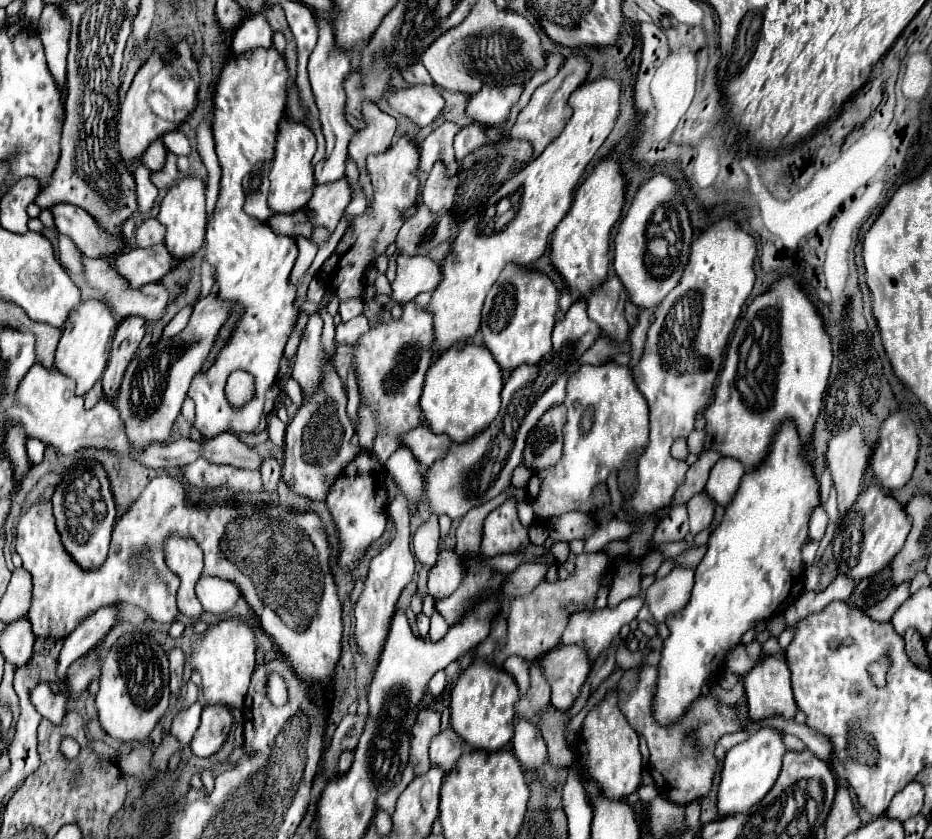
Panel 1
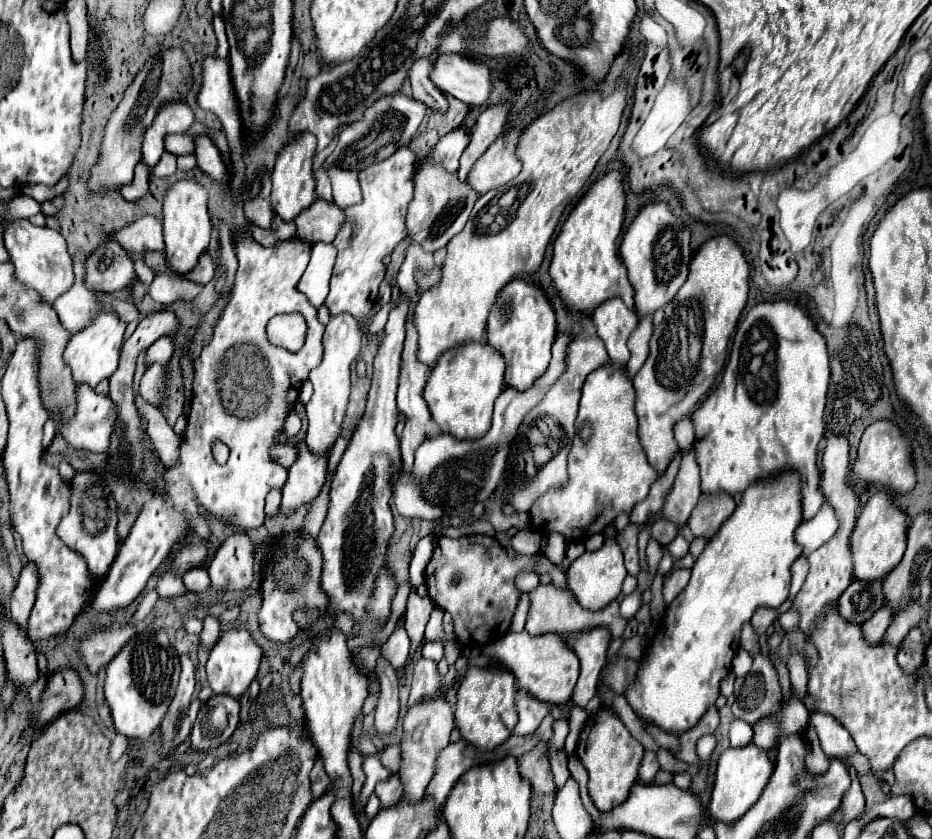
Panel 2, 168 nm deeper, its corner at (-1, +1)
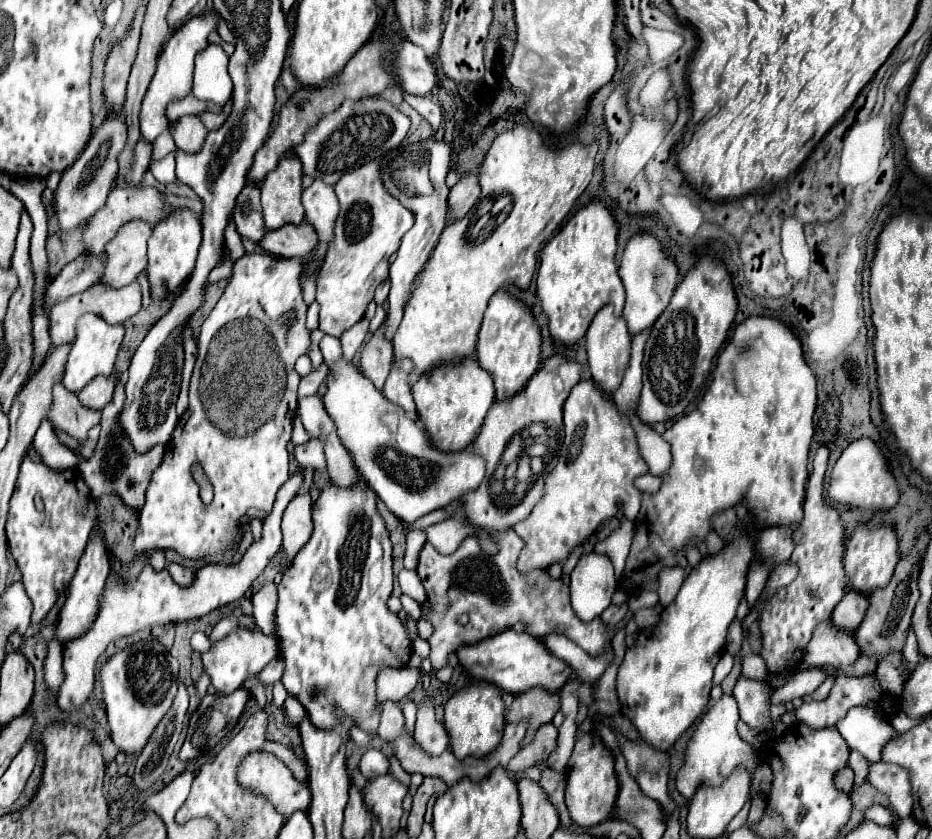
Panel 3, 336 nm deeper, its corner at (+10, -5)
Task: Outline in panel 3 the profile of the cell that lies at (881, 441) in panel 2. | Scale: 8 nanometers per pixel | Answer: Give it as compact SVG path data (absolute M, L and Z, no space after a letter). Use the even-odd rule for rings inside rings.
M860 437L844 449L844 453L840 455L832 469L828 499L836 505L844 503L862 509L892 509L898 503L900 499L898 483L890 473L886 459L880 453L880 447L870 437Z

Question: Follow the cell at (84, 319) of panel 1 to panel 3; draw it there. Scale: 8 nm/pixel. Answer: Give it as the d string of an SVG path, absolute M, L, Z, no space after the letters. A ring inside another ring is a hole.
M88 313L88 315L80 317L78 325L76 325L76 339L74 339L74 343L70 347L70 353L68 353L62 385L72 393L80 393L86 387L86 383L92 381L94 377L112 375L122 337L124 337L124 327L122 325L110 325L94 313Z

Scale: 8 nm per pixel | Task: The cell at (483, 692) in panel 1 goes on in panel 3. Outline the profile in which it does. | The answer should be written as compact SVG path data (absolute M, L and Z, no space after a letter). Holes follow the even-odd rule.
M476 683L470 685L456 695L452 695L444 707L444 727L450 735L450 747L452 753L458 759L464 757L484 757L492 749L498 747L502 733L504 733L504 701L500 695L500 689L492 683Z

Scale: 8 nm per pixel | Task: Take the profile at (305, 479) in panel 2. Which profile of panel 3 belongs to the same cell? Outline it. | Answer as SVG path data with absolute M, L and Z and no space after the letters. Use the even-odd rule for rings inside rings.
M296 471L282 485L282 489L276 495L272 511L264 519L262 539L258 539L256 543L250 545L250 549L246 551L246 555L242 557L242 561L238 565L206 565L196 573L196 579L190 589L176 585L172 581L172 577L168 575L168 571L154 573L150 565L146 565L144 571L138 575L138 579L126 587L116 579L116 575L110 575L108 585L106 585L102 599L100 599L98 615L96 615L92 627L84 635L64 643L64 663L62 663L64 683L58 691L58 705L62 709L70 709L70 707L82 705L88 699L88 695L92 693L92 687L94 687L94 663L104 653L104 649L108 647L110 641L128 637L136 631L142 631L142 629L148 629L154 625L164 625L164 623L174 623L174 621L194 621L194 619L208 615L210 611L214 611L218 607L224 607L224 605L234 603L240 597L244 597L244 593L250 589L252 581L262 573L262 569L268 565L268 561L274 557L274 553L280 551L280 545L282 545L280 519L282 519L286 505L296 497L302 481L304 481L302 471Z

